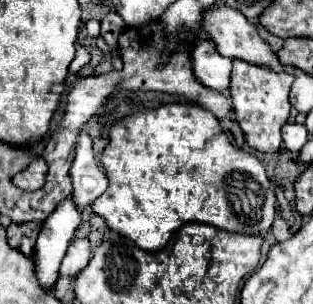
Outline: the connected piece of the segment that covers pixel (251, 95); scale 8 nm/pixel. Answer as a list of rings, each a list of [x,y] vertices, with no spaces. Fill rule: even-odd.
[[[233,60],[231,72],[231,100],[235,120],[239,122],[249,146],[259,152],[277,152],[281,148],[281,128],[291,114],[289,90],[295,76],[289,72],[275,72],[271,68],[245,64],[245,60]]]

